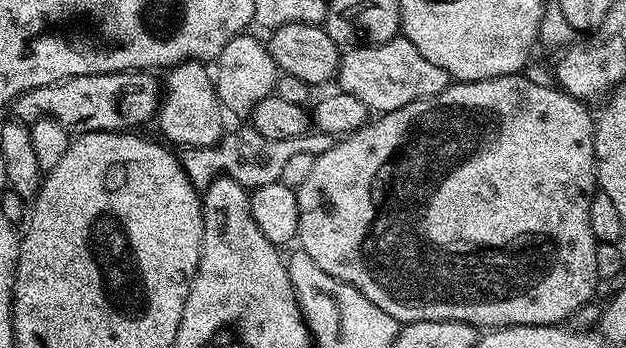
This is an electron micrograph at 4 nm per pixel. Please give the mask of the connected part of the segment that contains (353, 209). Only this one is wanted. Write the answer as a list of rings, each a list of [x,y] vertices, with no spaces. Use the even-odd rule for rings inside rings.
[[[518,73],[518,74],[507,74],[507,75],[506,75],[506,76],[498,76],[498,77],[497,77],[497,78],[487,78],[487,79],[486,79],[486,80],[478,80],[478,81],[477,81],[477,82],[458,82],[458,81],[453,81],[453,82],[452,82],[452,83],[451,83],[451,84],[449,84],[449,86],[447,86],[447,88],[446,88],[446,89],[444,89],[444,90],[443,90],[443,91],[442,91],[442,92],[438,92],[438,96],[430,96],[430,97],[429,97],[429,98],[423,98],[423,99],[422,99],[422,100],[418,100],[418,101],[417,101],[417,102],[415,102],[415,103],[414,103],[414,104],[406,104],[406,108],[398,108],[398,109],[397,109],[397,110],[395,110],[395,111],[394,111],[394,112],[390,112],[390,113],[389,113],[389,114],[382,114],[382,115],[379,115],[379,116],[376,116],[376,117],[373,117],[373,118],[372,118],[372,119],[371,119],[371,120],[369,120],[369,121],[367,121],[367,122],[365,122],[365,124],[364,124],[364,126],[363,126],[363,127],[362,127],[362,128],[358,128],[358,129],[357,129],[357,130],[355,130],[355,132],[353,132],[353,133],[352,133],[352,134],[345,134],[345,135],[343,135],[343,137],[341,137],[341,138],[340,138],[340,139],[339,139],[339,140],[337,140],[337,142],[336,142],[336,143],[335,143],[335,144],[334,144],[334,148],[330,148],[330,149],[329,149],[329,150],[327,150],[327,151],[326,151],[326,152],[322,152],[322,153],[321,153],[321,154],[318,154],[318,155],[316,155],[316,159],[315,159],[315,160],[314,160],[314,168],[313,168],[313,170],[311,170],[311,171],[310,171],[310,177],[309,177],[309,178],[308,178],[308,179],[307,179],[307,180],[305,180],[305,181],[304,181],[304,183],[302,183],[302,185],[300,185],[300,186],[299,186],[299,188],[298,188],[298,189],[297,189],[297,190],[296,190],[296,199],[297,199],[297,200],[298,200],[298,232],[297,232],[297,233],[296,233],[296,238],[297,238],[297,239],[298,239],[298,246],[299,246],[299,249],[302,249],[302,250],[304,250],[304,251],[305,251],[305,252],[306,252],[306,256],[310,256],[310,260],[314,260],[314,264],[318,264],[318,268],[322,268],[322,272],[330,272],[330,276],[334,276],[334,277],[335,277],[335,278],[337,278],[337,279],[338,279],[338,280],[342,280],[342,281],[343,281],[343,282],[345,282],[345,283],[346,283],[346,284],[350,284],[350,285],[351,285],[351,286],[353,286],[353,287],[354,287],[354,288],[358,288],[358,292],[362,292],[362,296],[366,296],[366,300],[370,300],[370,304],[378,304],[378,308],[382,308],[382,312],[387,312],[387,314],[388,314],[388,315],[389,315],[389,316],[394,316],[394,320],[398,320],[398,321],[399,321],[399,322],[400,322],[400,323],[402,323],[402,324],[407,324],[407,323],[410,323],[410,322],[421,322],[421,321],[422,321],[422,320],[458,320],[458,321],[459,321],[459,322],[465,322],[465,323],[466,323],[466,324],[470,324],[470,325],[471,325],[471,326],[474,326],[474,327],[477,327],[477,328],[503,328],[503,327],[505,327],[505,326],[554,326],[554,325],[557,325],[557,324],[560,324],[560,323],[563,323],[563,322],[564,322],[564,321],[565,321],[565,320],[568,320],[568,319],[571,319],[571,317],[572,317],[572,315],[573,315],[573,314],[575,314],[575,313],[577,313],[577,312],[579,312],[579,311],[581,311],[581,310],[583,310],[583,309],[585,309],[585,307],[587,307],[587,306],[588,306],[588,305],[589,305],[589,303],[588,303],[588,301],[590,301],[590,300],[591,300],[591,298],[592,298],[592,293],[594,293],[594,292],[595,292],[595,290],[596,290],[596,285],[598,285],[598,283],[599,283],[599,282],[600,282],[600,281],[601,281],[601,279],[600,279],[600,277],[599,277],[599,276],[598,276],[598,264],[597,264],[597,263],[596,263],[596,262],[595,262],[595,260],[594,260],[594,256],[595,256],[595,255],[596,255],[596,247],[597,247],[597,245],[598,245],[598,243],[597,243],[597,240],[596,240],[596,237],[595,237],[595,236],[594,236],[594,232],[593,232],[593,231],[592,231],[592,229],[591,229],[591,228],[590,228],[590,200],[591,200],[591,199],[592,199],[592,197],[593,197],[593,196],[595,196],[595,194],[597,194],[597,192],[598,192],[598,183],[597,183],[597,181],[596,181],[596,124],[595,124],[595,121],[594,121],[594,118],[593,118],[593,115],[591,115],[591,116],[590,116],[590,115],[588,115],[588,110],[587,110],[587,108],[586,108],[586,107],[584,107],[584,106],[587,106],[587,105],[585,105],[585,103],[584,103],[584,102],[583,102],[583,101],[581,101],[581,99],[578,99],[578,98],[572,98],[572,97],[570,97],[570,96],[569,96],[569,94],[566,94],[566,93],[564,93],[564,91],[563,91],[563,90],[561,90],[561,89],[559,89],[559,88],[557,88],[557,87],[556,87],[556,86],[555,86],[555,85],[552,85],[552,84],[549,84],[549,86],[543,86],[543,84],[542,84],[542,83],[540,83],[540,82],[531,82],[531,80],[530,80],[530,79],[528,79],[528,78],[524,78],[524,77],[525,77],[525,75],[524,75],[524,74],[523,74],[523,73]]]

